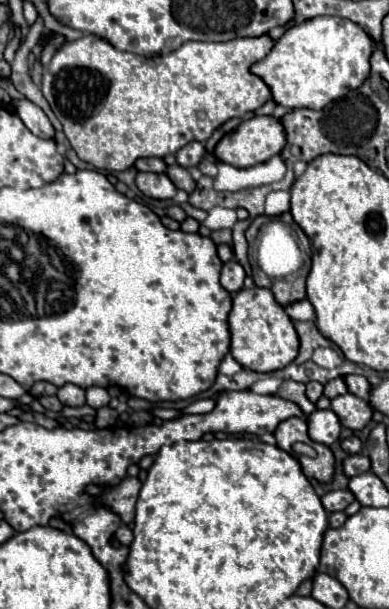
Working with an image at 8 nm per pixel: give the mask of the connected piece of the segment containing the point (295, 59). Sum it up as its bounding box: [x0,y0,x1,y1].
[251,17,373,109]

